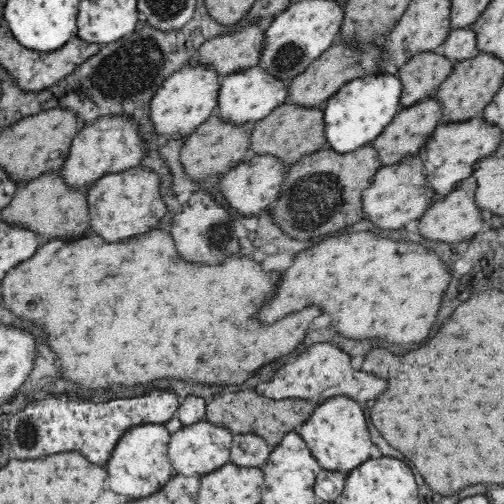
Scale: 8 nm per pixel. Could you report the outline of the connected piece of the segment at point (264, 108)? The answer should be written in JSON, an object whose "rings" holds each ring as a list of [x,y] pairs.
{"rings":[[[259,65],[226,75],[220,85],[219,118],[233,122],[235,125],[253,124],[267,118],[277,106],[288,102],[289,84],[289,80],[282,81],[260,68]]]}

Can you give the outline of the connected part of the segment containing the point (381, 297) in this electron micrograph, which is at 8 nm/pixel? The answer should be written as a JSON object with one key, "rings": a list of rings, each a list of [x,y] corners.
{"rings":[[[350,232],[326,238],[300,252],[294,258],[294,264],[284,272],[274,298],[258,312],[258,318],[270,324],[306,306],[320,306],[324,312],[332,314],[336,330],[346,338],[382,338],[390,344],[414,344],[430,334],[450,280],[450,268],[446,268],[442,258],[426,246],[396,242],[374,232]]]}

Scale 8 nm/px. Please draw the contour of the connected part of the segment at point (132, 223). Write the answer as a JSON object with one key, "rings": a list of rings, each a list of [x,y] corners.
{"rings":[[[141,164],[116,174],[108,173],[93,181],[87,189],[87,200],[94,232],[108,242],[118,242],[158,228],[158,222],[168,212],[166,202],[160,196],[160,184],[162,184],[160,176],[152,172],[151,168]]]}

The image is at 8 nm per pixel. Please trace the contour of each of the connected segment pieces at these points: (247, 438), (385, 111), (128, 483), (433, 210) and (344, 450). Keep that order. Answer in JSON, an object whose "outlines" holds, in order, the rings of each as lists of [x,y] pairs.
{"outlines":[[[[235,434],[231,446],[230,462],[236,466],[261,467],[268,461],[273,447],[261,436],[252,434]]],[[[380,73],[348,82],[324,103],[325,133],[328,144],[340,154],[371,144],[399,112],[403,85],[398,75]]],[[[136,424],[122,434],[108,460],[108,480],[116,494],[130,498],[144,498],[160,490],[164,482],[175,474],[168,456],[171,434],[163,424]]],[[[466,178],[464,182],[460,182],[452,194],[438,195],[435,197],[434,202],[428,207],[424,216],[420,220],[420,234],[424,238],[430,240],[440,240],[440,242],[460,242],[460,240],[468,240],[473,238],[475,234],[481,232],[482,212],[474,202],[474,190],[476,190],[476,180],[474,178]]],[[[340,395],[327,398],[315,407],[312,416],[299,428],[299,435],[326,470],[336,470],[347,474],[370,458],[370,434],[368,434],[366,414],[360,404],[349,396]]]]}

